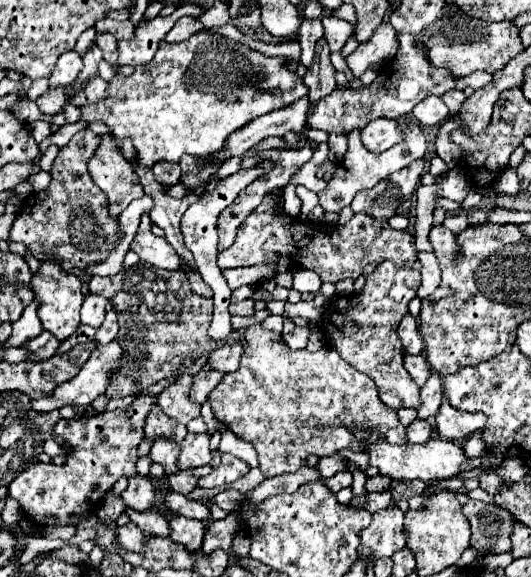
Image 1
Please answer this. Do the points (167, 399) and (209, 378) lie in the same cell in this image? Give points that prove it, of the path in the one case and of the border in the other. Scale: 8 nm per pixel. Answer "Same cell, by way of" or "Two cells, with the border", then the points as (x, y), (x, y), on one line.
Two cells, with the border (193, 377), (193, 384), (191, 385), (189, 397), (190, 400), (194, 402), (194, 404), (200, 405)

